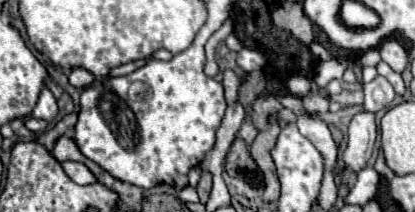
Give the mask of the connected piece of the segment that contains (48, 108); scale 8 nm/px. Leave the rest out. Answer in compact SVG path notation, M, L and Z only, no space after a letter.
M44 87L44 89L42 89L42 93L40 93L40 99L38 99L38 103L36 103L34 111L32 111L32 115L34 115L34 117L38 117L38 119L52 121L52 119L56 117L56 113L58 113L56 97L52 95L52 91L50 91L48 87Z

